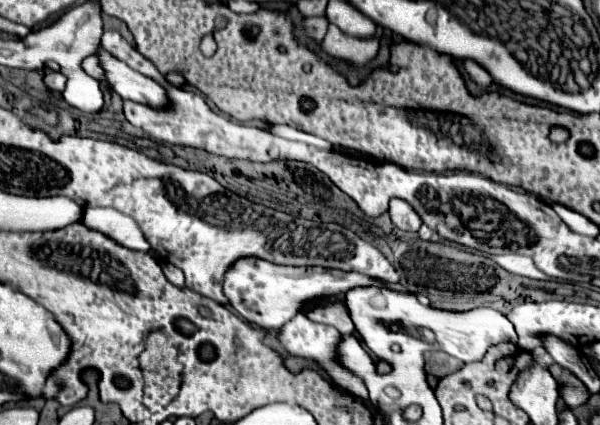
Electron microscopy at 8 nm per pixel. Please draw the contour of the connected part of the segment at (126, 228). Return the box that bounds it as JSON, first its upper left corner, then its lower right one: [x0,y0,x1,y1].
[83,207,149,251]

